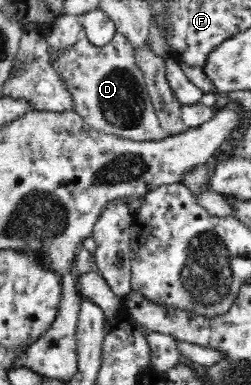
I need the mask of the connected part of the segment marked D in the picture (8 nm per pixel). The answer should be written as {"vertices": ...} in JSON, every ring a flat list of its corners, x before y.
{"vertices":[[117,31,113,40,102,47,93,46,86,37,82,36,77,42,67,45,54,55,49,56,49,61,63,81,65,90,70,94,72,110,77,111,83,120,95,130,113,133,136,141,163,140,173,134,168,134,158,122,151,97,146,91,147,83,144,81,142,72,134,65,133,47,128,36]]}

